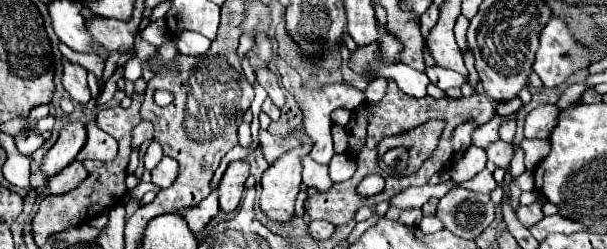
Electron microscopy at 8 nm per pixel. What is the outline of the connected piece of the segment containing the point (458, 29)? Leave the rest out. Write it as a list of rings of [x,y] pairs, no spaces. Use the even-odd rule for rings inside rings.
[[[459,16],[457,18],[457,21],[454,26],[454,35],[455,39],[457,41],[457,44],[459,45],[459,48],[461,49],[461,53],[464,55],[464,53],[467,50],[467,43],[466,43],[466,33],[467,29],[469,27],[469,21],[464,18],[463,16]]]

